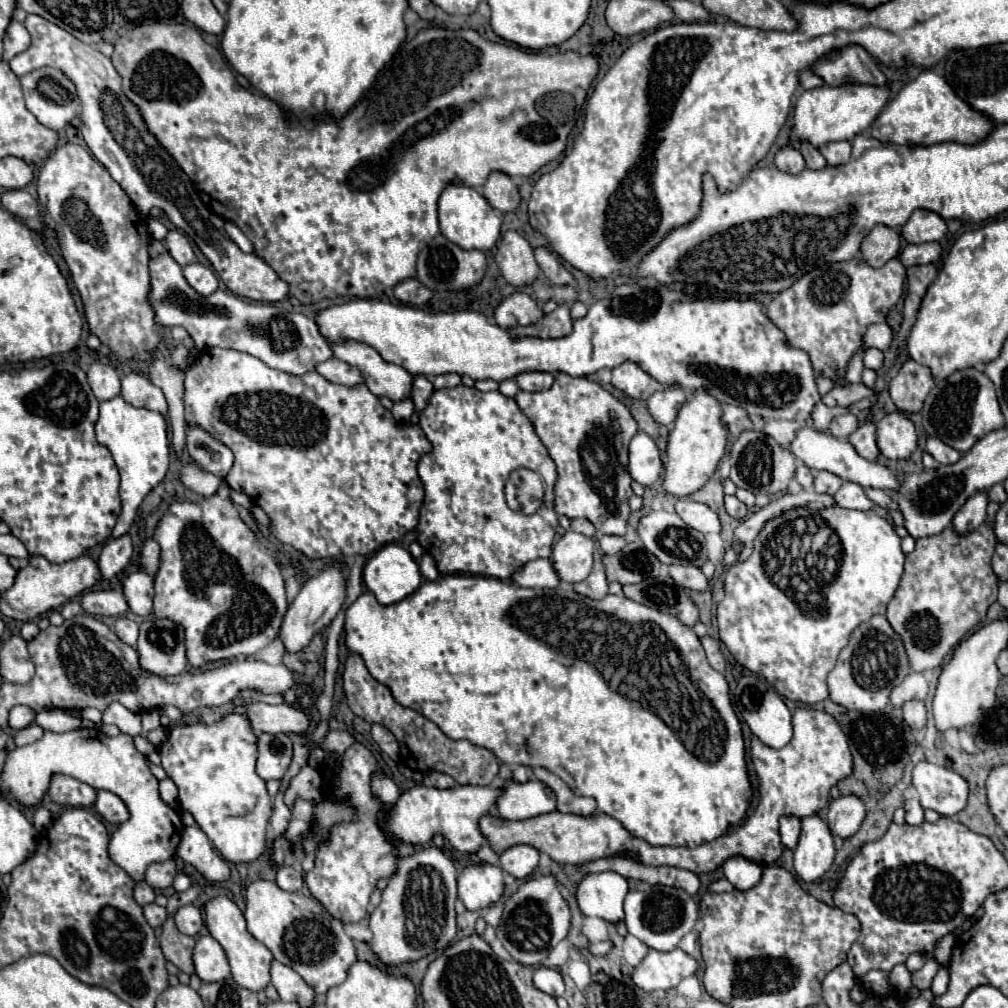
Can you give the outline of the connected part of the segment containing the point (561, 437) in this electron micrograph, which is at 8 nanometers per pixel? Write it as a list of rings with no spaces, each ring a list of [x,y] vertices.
[[[558,372],[552,388],[542,392],[524,392],[516,394],[516,404],[532,422],[534,432],[546,446],[550,458],[556,464],[556,484],[554,484],[554,510],[558,516],[586,518],[594,524],[600,534],[618,534],[624,536],[626,522],[630,516],[628,500],[632,496],[632,478],[628,472],[628,444],[638,432],[636,420],[630,410],[616,400],[608,390],[604,390],[598,382],[590,378],[574,378],[564,372]]]

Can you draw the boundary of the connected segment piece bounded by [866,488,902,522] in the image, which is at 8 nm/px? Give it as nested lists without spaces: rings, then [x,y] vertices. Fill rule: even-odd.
[[[866,488],[866,496],[868,496],[872,502],[876,502],[878,506],[886,508],[886,510],[890,512],[890,516],[892,516],[894,522],[902,522],[902,514],[898,512],[896,504],[890,500],[888,492],[884,492],[884,490],[876,490],[876,488]]]

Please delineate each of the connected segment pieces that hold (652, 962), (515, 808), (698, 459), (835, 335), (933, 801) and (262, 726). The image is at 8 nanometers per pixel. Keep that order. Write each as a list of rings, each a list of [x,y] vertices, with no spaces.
[[[674,948],[672,952],[650,950],[642,964],[634,970],[632,980],[638,988],[652,990],[670,990],[676,988],[678,982],[696,972],[698,964],[684,950]]]
[[[506,780],[500,788],[496,810],[502,820],[526,820],[554,812],[556,798],[554,792],[538,780],[528,780],[524,784]]]
[[[704,390],[694,392],[694,398],[680,408],[666,448],[668,462],[662,476],[664,494],[684,498],[700,490],[710,480],[726,448],[726,428],[720,420],[720,412],[720,402]]]
[[[856,256],[804,274],[770,302],[766,314],[786,334],[790,346],[810,354],[816,376],[836,378],[844,374],[852,354],[862,346],[866,326],[884,322],[888,310],[900,300],[904,278],[906,268],[898,258],[892,258],[882,268],[872,268]]]
[[[918,762],[912,772],[912,784],[918,792],[920,804],[924,808],[936,810],[940,816],[956,816],[968,804],[968,782],[960,774],[956,774],[948,768],[942,768],[942,766],[930,764],[930,762]]]
[[[254,702],[250,706],[238,706],[234,708],[236,712],[244,712],[248,714],[252,728],[260,734],[260,732],[268,732],[268,734],[306,734],[308,726],[310,726],[310,716],[296,708],[296,706],[288,706],[288,704],[266,704],[266,702]]]

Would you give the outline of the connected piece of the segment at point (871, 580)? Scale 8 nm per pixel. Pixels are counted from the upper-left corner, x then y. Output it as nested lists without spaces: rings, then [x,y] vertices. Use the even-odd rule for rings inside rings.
[[[830,506],[826,510],[818,510],[818,512],[812,512],[812,510],[802,510],[802,508],[794,508],[774,520],[770,520],[762,532],[756,536],[754,540],[754,552],[748,560],[744,562],[736,562],[734,566],[728,568],[726,572],[726,580],[724,580],[724,590],[726,590],[726,596],[724,600],[718,604],[718,610],[716,610],[716,618],[718,618],[718,630],[720,630],[720,640],[726,644],[726,648],[734,654],[734,658],[746,666],[748,670],[752,670],[754,674],[766,678],[770,684],[774,684],[776,692],[788,700],[794,700],[794,702],[804,702],[804,704],[816,704],[816,702],[822,702],[828,698],[828,690],[826,690],[826,676],[828,672],[834,668],[836,660],[838,660],[838,654],[840,650],[848,644],[848,636],[850,632],[864,620],[870,620],[874,614],[884,614],[886,612],[886,606],[890,602],[890,598],[894,596],[896,588],[898,588],[898,582],[900,582],[900,576],[904,572],[904,554],[900,550],[900,538],[898,534],[894,532],[894,526],[882,518],[880,514],[876,514],[874,510],[866,510],[866,512],[860,512],[860,510],[844,510],[844,508],[838,508],[838,506]],[[802,530],[808,530],[812,532],[812,550],[810,554],[806,554],[806,558],[802,558]]]

